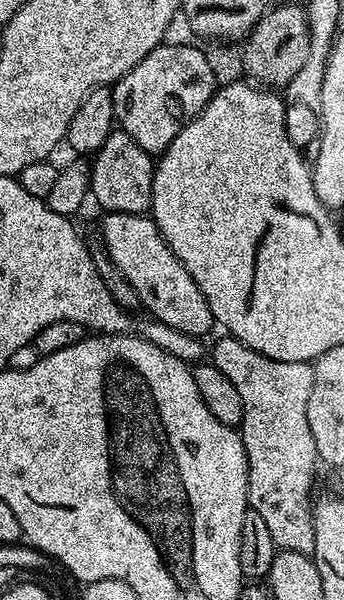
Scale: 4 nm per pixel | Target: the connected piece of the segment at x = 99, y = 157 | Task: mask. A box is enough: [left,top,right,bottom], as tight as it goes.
[89,130,154,216]

